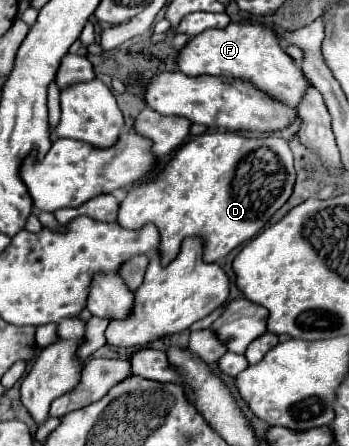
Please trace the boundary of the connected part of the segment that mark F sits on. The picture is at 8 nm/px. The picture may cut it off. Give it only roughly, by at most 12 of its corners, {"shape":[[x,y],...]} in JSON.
{"shape":[[263,24],[205,30],[187,76],[249,82],[297,110],[309,80]]}

